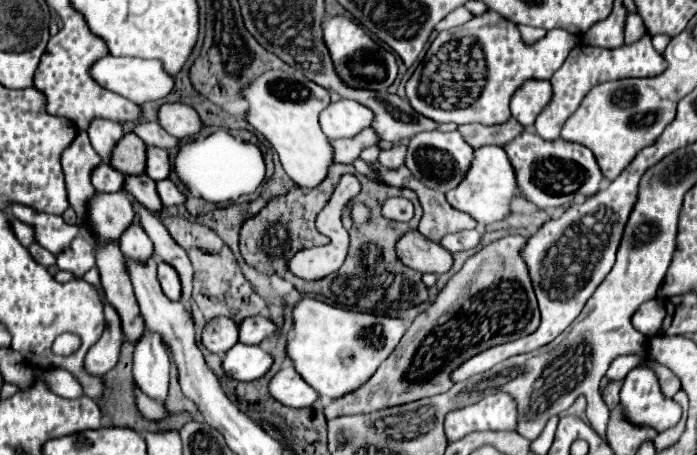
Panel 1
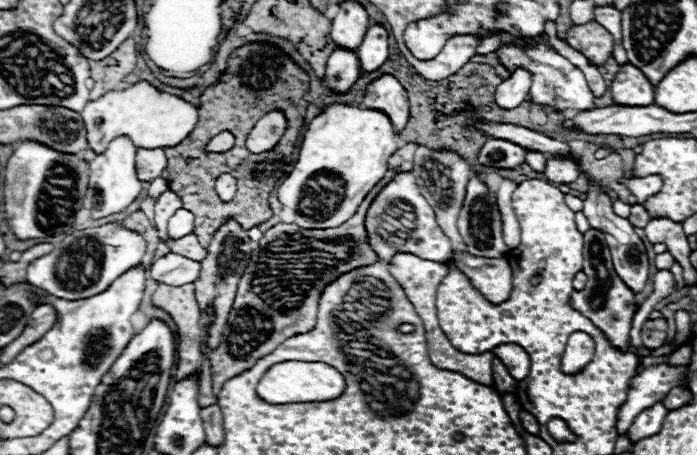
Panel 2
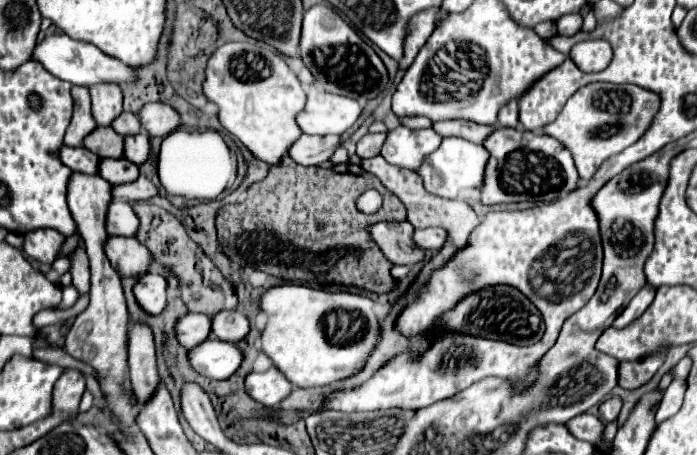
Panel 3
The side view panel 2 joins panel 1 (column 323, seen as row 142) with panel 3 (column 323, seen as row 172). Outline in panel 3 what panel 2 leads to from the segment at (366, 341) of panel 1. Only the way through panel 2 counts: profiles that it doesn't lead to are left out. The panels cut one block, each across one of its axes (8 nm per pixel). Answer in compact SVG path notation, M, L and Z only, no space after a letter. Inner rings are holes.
M280 284L272 286L260 296L258 308L268 316L268 322L262 330L262 352L274 362L274 366L288 378L292 386L324 386L354 374L358 368L362 368L368 354L378 342L380 326L372 312L372 300L362 294L326 292L302 284Z

